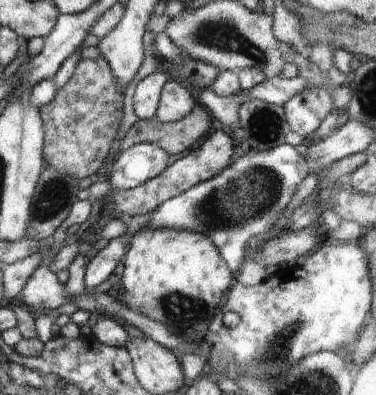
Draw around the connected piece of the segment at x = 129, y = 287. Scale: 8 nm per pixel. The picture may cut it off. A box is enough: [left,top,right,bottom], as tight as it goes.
[123,227,235,342]

